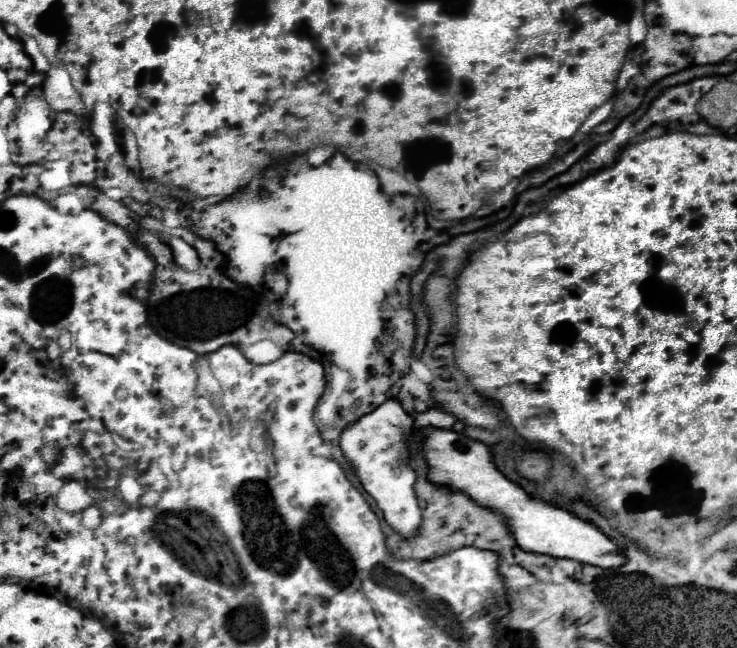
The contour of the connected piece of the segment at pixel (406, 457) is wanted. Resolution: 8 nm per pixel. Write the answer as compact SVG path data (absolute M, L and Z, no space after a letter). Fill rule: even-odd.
M390 398L374 412L364 414L340 435L339 445L344 456L354 464L364 490L374 490L372 496L378 506L418 506L414 494L416 472L410 468L410 452L406 442L412 432L412 416L402 408L398 398Z

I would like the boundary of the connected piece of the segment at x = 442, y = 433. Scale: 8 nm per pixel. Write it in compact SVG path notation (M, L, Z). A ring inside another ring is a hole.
M438 428L424 430L424 436L426 436L424 456L430 466L428 478L434 484L460 490L470 498L474 498L474 502L502 512L522 550L548 554L554 558L572 558L598 568L620 568L620 564L626 564L628 558L624 556L624 552L596 524L578 518L556 504L544 502L526 492L520 484L508 480L496 468L492 450L484 442L466 438L464 434L452 430L438 430Z

